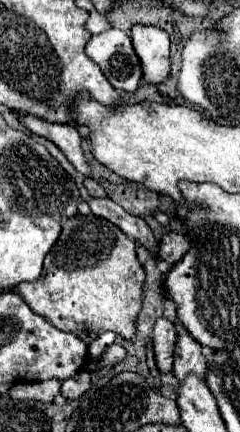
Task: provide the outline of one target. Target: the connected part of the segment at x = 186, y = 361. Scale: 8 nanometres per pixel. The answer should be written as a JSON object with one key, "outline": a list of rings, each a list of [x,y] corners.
{"outline":[[[178,326],[178,342],[174,350],[174,376],[176,380],[182,378],[182,374],[206,374],[206,358],[202,354],[202,346],[190,336],[190,332],[182,326]]]}

